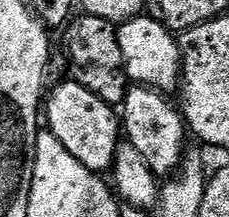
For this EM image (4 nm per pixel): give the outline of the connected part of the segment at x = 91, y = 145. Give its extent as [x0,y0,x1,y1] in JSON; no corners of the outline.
[46,79,122,175]

